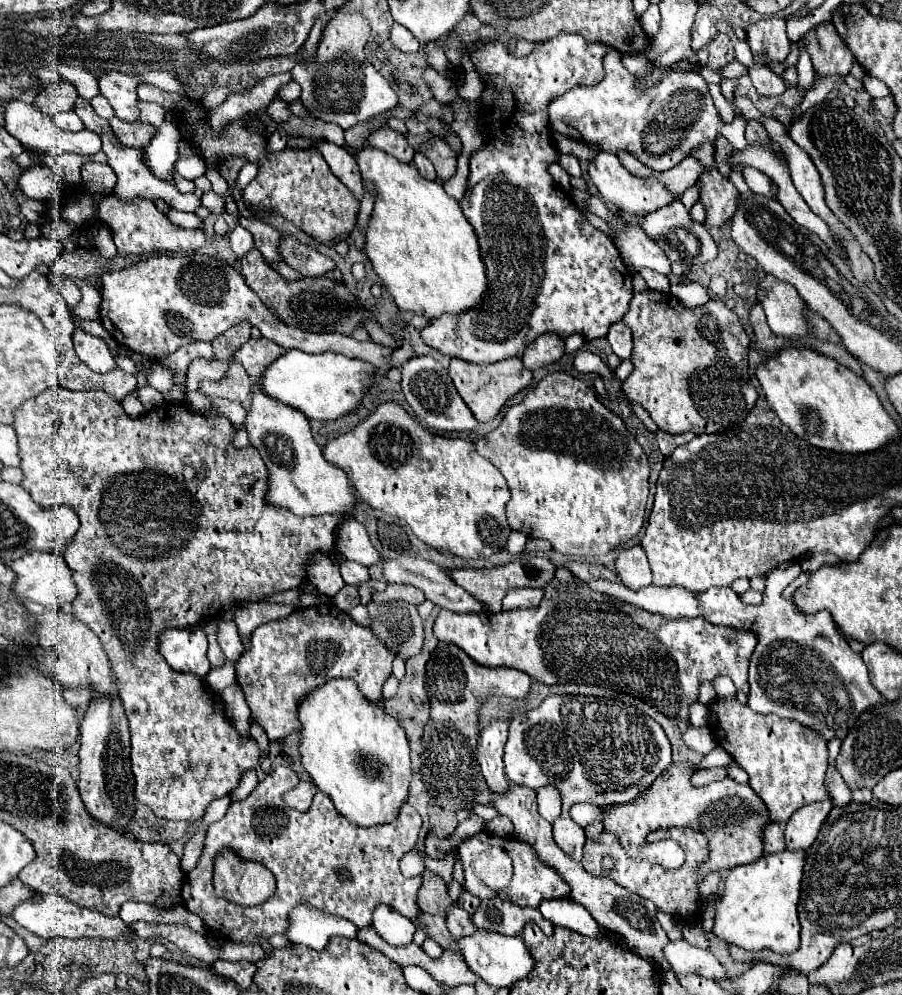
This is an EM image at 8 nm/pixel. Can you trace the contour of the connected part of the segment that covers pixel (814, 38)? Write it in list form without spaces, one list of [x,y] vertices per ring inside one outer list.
[[[820,23],[804,35],[806,51],[814,63],[814,71],[820,77],[848,75],[854,65],[854,55],[834,31],[832,23]]]

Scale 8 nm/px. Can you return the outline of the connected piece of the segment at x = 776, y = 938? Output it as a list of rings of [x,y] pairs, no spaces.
[[[780,851],[780,853],[770,853],[760,857],[754,863],[734,867],[728,877],[726,877],[726,889],[724,895],[718,903],[716,909],[716,923],[714,923],[714,935],[720,941],[734,943],[742,949],[772,949],[778,953],[792,953],[800,945],[800,923],[798,923],[798,897],[800,897],[800,881],[802,881],[802,871],[804,871],[804,861],[806,861],[806,851]]]

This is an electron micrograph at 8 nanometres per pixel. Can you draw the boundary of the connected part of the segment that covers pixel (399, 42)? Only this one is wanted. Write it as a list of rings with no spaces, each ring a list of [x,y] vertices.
[[[394,23],[392,25],[392,29],[390,29],[390,41],[392,41],[392,45],[396,47],[396,49],[400,49],[400,51],[404,51],[404,53],[416,53],[416,51],[420,51],[420,43],[418,43],[418,39],[406,29],[406,27],[402,27],[402,25],[398,25],[398,23]]]

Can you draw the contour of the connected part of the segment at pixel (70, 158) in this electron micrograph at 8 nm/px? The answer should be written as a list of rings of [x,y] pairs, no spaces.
[[[62,153],[60,159],[58,159],[58,165],[56,165],[56,175],[60,175],[66,183],[74,185],[80,181],[80,173],[78,169],[82,169],[84,163],[88,161],[94,161],[94,155],[74,155],[74,153]]]

